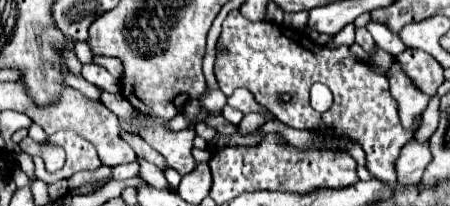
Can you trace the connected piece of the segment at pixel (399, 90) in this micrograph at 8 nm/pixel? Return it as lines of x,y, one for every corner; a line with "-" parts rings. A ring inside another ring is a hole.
397,62
388,71
387,78
391,95
398,102
400,122
406,130
410,130
416,124
416,120
422,116
422,112
426,110
430,96
414,88
413,82
404,74

